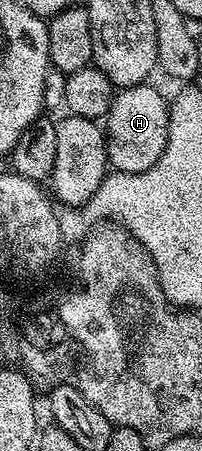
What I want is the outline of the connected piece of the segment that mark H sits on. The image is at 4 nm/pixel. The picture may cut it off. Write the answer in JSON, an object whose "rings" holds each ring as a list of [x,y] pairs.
{"rings":[[[140,85],[137,87],[124,87],[111,100],[111,108],[105,116],[105,134],[107,137],[107,158],[110,166],[116,172],[124,175],[141,173],[149,169],[161,157],[161,153],[167,144],[167,113],[168,100],[163,100],[163,95],[152,85]]]}

